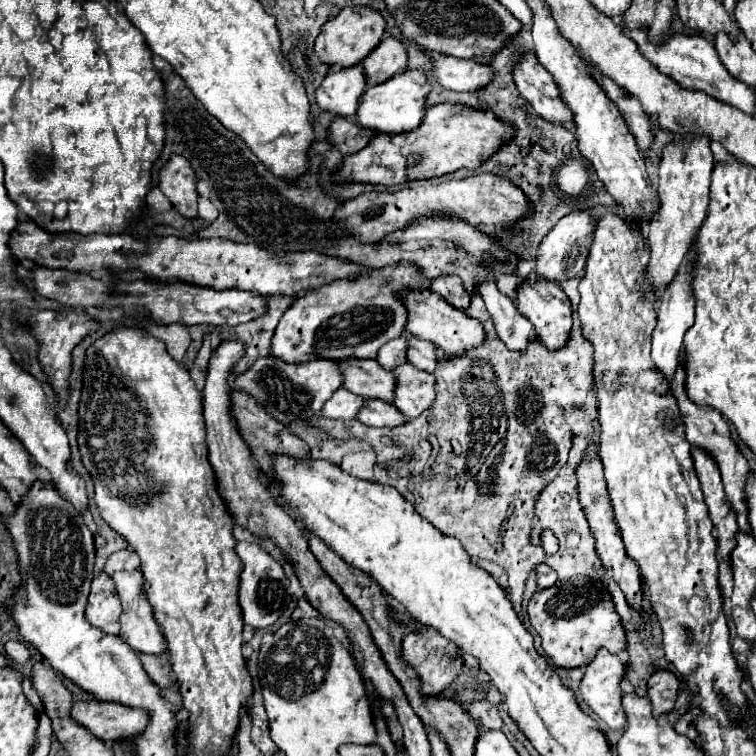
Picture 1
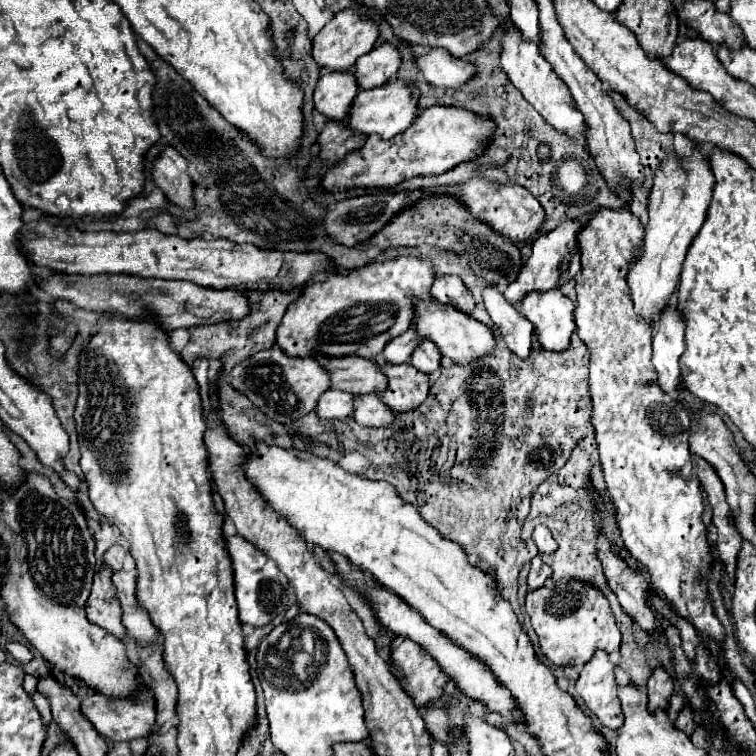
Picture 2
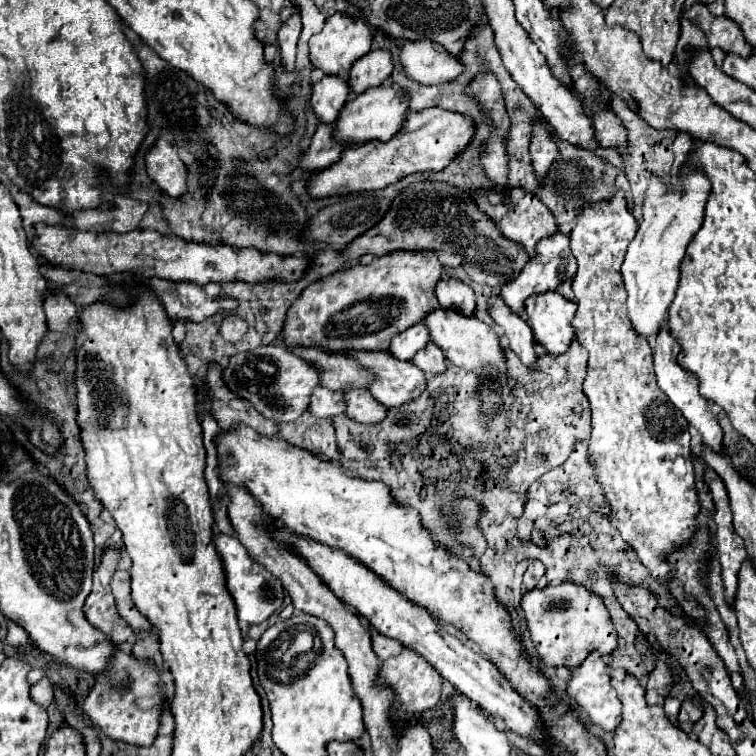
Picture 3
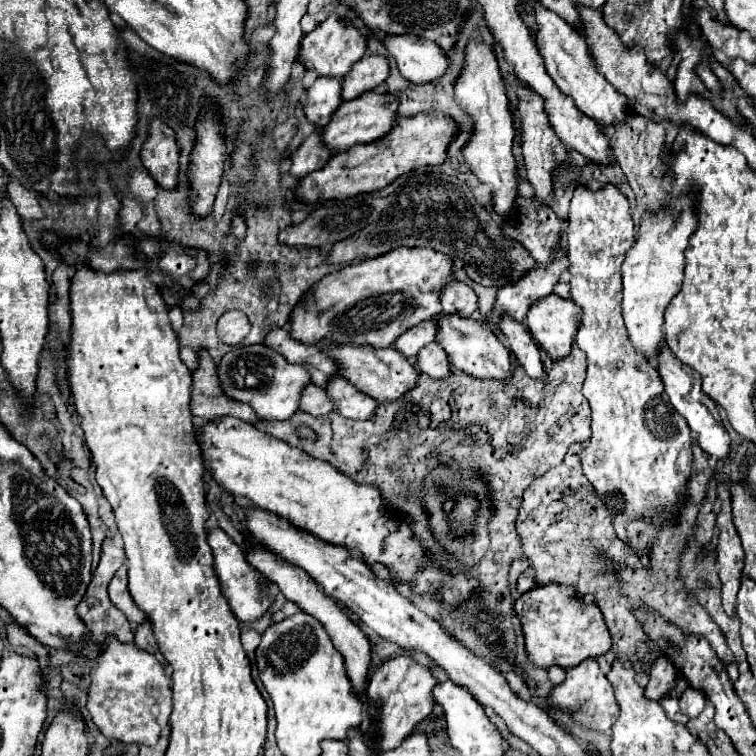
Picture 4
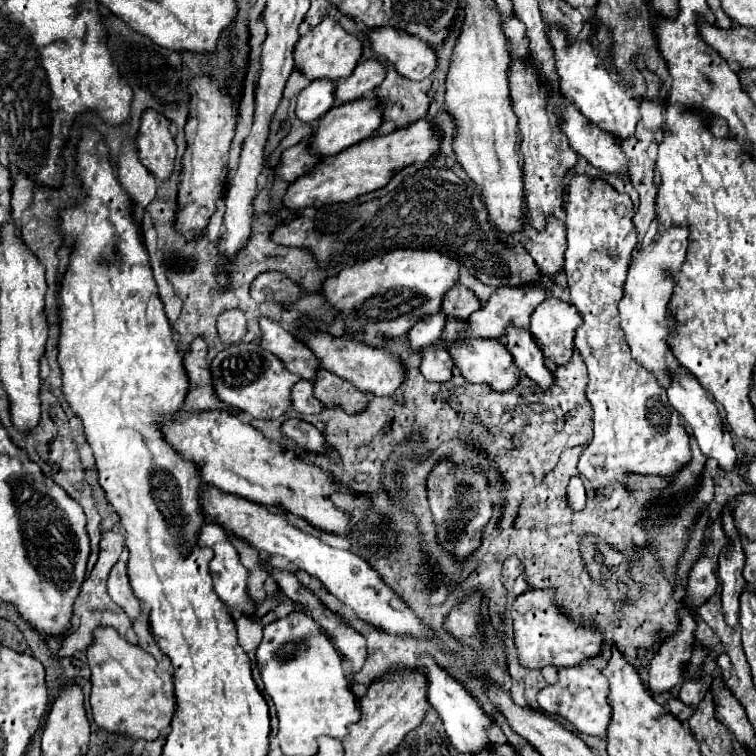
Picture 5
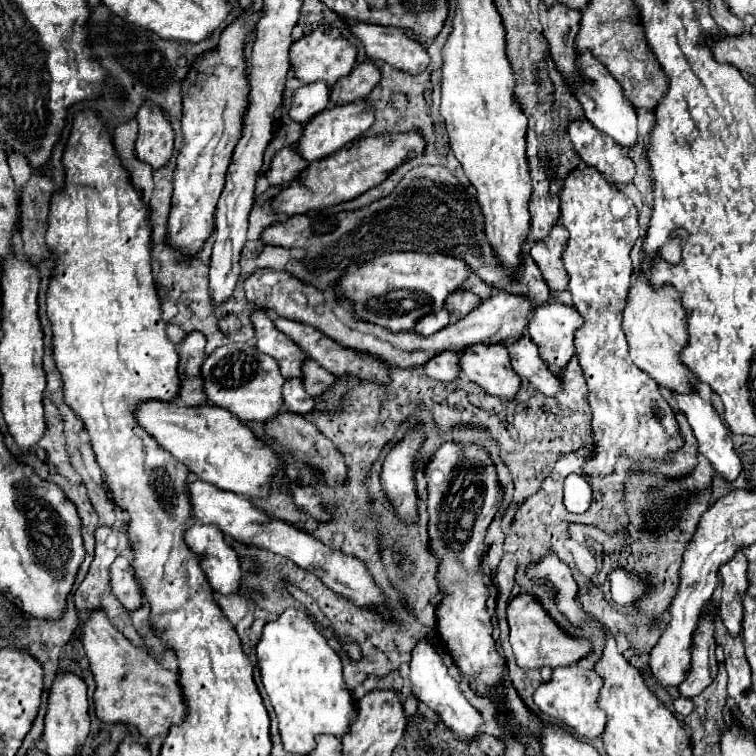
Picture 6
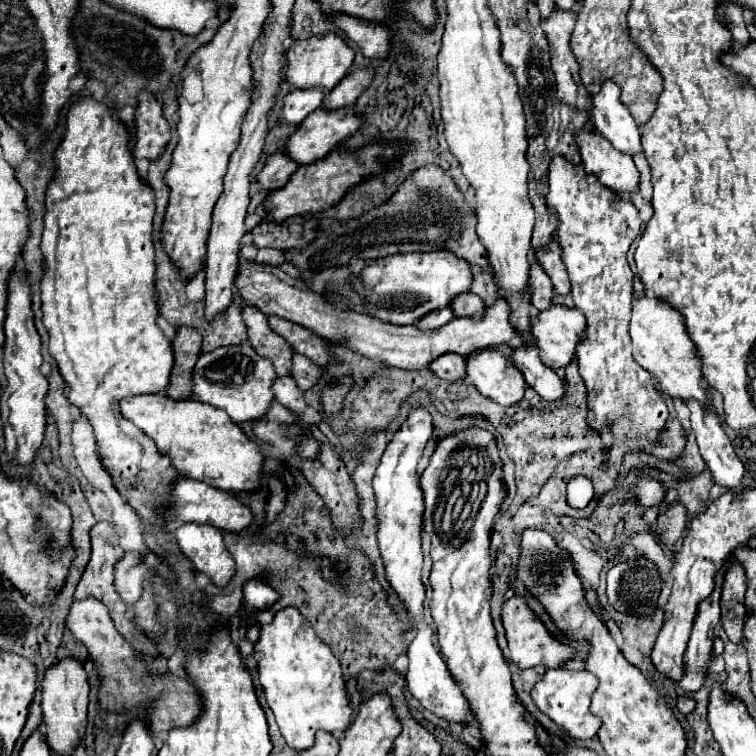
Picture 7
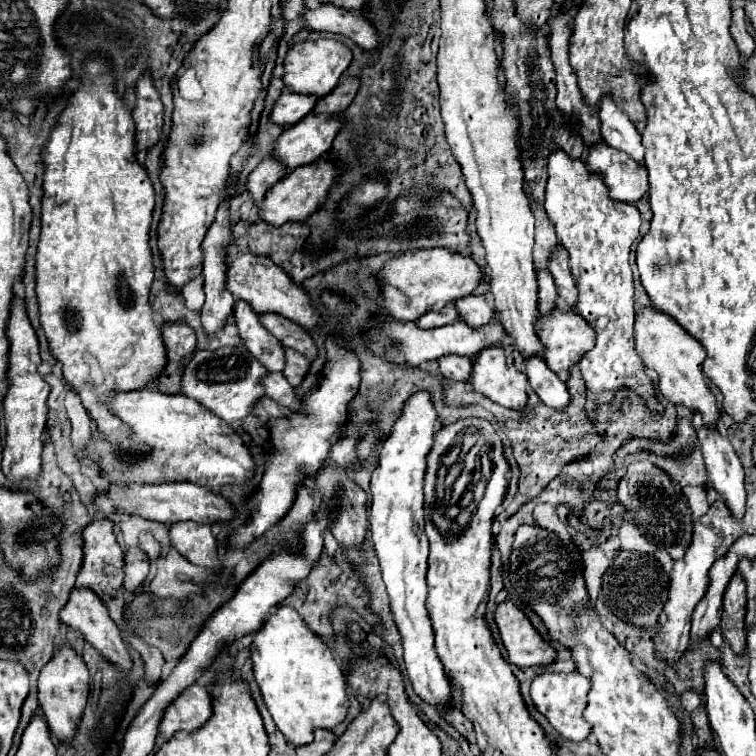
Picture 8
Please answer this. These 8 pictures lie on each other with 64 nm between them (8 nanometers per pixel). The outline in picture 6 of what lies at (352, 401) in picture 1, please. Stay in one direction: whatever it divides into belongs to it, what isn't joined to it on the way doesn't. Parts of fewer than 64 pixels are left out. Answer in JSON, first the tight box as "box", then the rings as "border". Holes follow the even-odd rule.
{"box":[284,378,314,414],"border":[[[300,378],[286,380],[284,392],[284,402],[294,414],[308,414],[314,410],[314,398],[304,390],[304,384]]]}

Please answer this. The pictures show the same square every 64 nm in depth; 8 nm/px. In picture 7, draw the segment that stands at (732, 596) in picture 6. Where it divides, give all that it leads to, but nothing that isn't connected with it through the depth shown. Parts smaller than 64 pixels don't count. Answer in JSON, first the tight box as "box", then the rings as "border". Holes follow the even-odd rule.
{"box":[720,560,746,644],"border":[[[732,560],[732,564],[724,572],[720,608],[722,608],[722,626],[728,638],[736,644],[742,640],[742,628],[746,620],[744,592],[746,592],[744,566],[738,560]]]}

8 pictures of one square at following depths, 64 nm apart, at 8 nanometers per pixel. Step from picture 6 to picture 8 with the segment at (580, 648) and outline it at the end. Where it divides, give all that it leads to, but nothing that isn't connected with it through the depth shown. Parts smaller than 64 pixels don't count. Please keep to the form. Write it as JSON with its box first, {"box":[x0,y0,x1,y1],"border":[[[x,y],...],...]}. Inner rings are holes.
{"box":[496,600,556,668],"border":[[[506,600],[496,610],[496,624],[502,642],[510,654],[510,664],[518,668],[548,666],[556,658],[556,650],[540,636],[528,616],[512,602]]]}

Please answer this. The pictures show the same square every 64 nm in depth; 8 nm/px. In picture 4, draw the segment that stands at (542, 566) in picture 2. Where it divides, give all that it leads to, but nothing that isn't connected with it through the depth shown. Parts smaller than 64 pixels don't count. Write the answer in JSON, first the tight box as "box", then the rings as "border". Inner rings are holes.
{"box":[517,567,535,594],"border":[[[529,567],[518,579],[517,590],[523,594],[531,590],[535,585],[535,570]]]}

